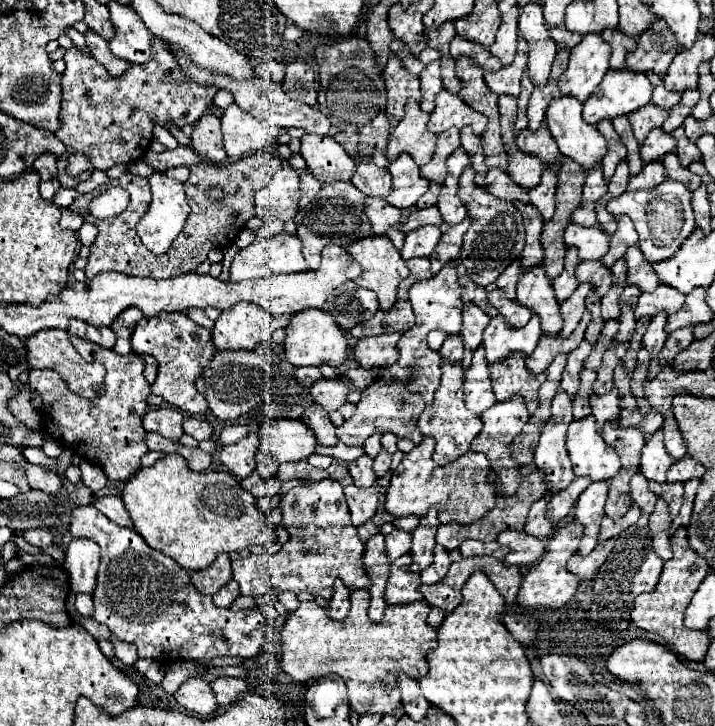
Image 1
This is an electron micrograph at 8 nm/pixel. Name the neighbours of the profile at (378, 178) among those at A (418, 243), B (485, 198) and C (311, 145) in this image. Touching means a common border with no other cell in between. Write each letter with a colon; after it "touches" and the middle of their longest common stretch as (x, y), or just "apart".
A: apart
B: apart
C: touches (354, 171)

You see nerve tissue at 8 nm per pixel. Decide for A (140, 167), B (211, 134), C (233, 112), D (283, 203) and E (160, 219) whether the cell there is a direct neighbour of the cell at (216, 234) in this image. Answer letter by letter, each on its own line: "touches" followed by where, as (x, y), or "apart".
A: touches (137, 174)
B: touches (217, 164)
C: touches (237, 158)
D: touches (264, 187)
E: touches (147, 211)

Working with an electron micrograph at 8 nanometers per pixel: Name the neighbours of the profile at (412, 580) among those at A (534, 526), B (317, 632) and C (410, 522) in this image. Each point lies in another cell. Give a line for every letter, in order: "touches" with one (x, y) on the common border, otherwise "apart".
A: apart
B: touches (405, 603)
C: apart

